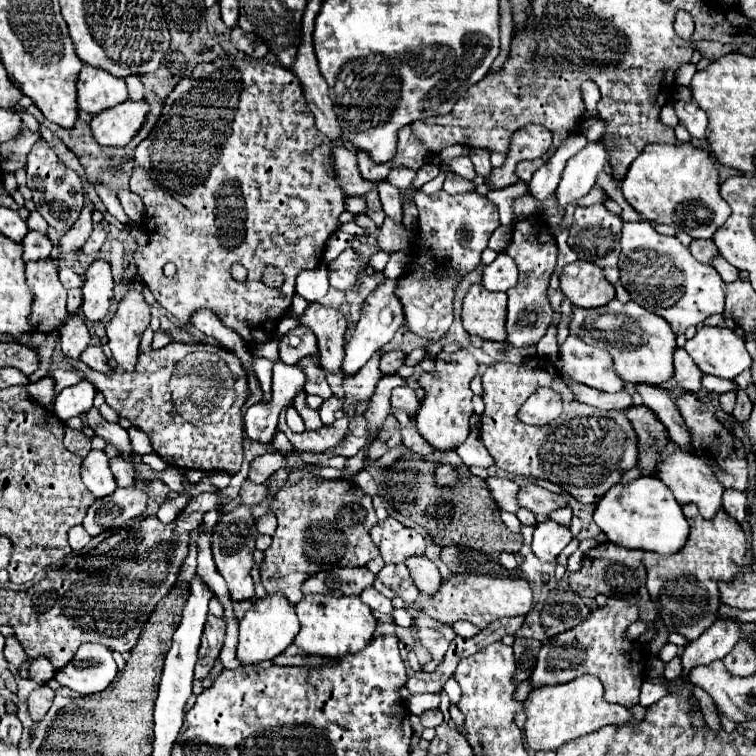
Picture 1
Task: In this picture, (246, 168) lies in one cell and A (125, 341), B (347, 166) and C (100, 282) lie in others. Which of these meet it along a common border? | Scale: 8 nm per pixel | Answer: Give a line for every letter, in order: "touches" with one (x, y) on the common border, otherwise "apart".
A: touches (140, 279)
B: touches (336, 173)
C: apart

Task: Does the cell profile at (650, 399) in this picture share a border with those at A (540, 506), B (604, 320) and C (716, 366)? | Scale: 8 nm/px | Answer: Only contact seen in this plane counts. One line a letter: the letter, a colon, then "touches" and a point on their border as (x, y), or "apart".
A: apart
B: touches (647, 383)
C: apart

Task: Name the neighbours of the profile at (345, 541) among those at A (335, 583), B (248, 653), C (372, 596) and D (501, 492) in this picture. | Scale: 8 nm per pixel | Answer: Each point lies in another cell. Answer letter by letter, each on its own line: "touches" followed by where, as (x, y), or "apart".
A: touches (329, 570)
B: touches (284, 596)
C: apart
D: apart

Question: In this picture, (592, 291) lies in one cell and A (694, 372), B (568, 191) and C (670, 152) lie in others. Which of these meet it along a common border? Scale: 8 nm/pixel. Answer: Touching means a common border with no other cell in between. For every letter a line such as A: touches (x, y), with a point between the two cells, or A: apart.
A: apart
B: apart
C: apart

